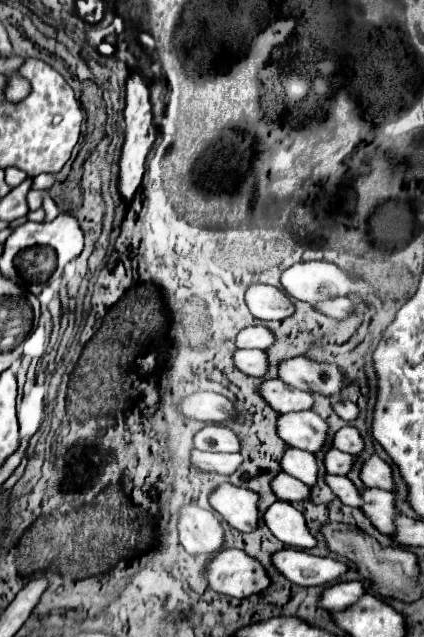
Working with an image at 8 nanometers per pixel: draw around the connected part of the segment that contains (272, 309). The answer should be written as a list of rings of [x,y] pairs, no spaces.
[[[250,284],[246,294],[244,294],[246,306],[258,320],[282,320],[292,312],[292,304],[288,296],[268,284]]]

